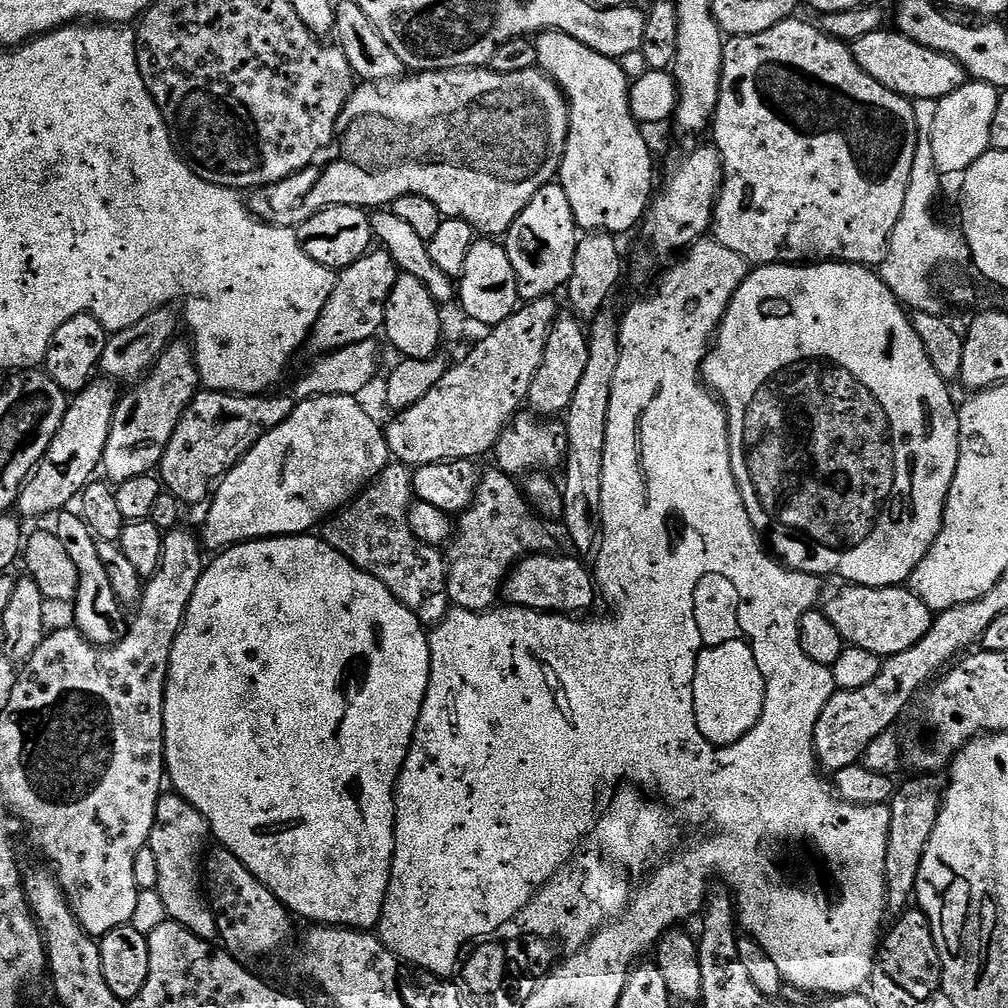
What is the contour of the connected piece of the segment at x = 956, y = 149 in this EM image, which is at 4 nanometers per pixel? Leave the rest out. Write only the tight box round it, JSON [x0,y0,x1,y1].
[933,80,1001,166]

